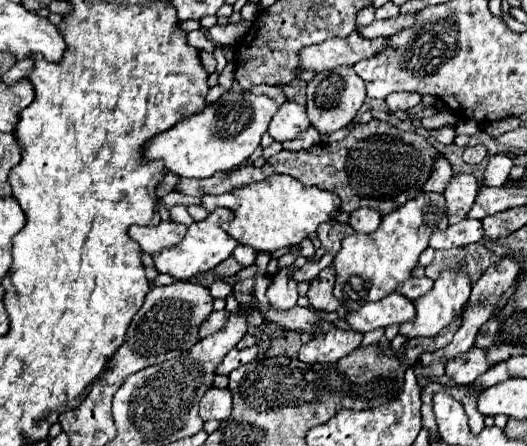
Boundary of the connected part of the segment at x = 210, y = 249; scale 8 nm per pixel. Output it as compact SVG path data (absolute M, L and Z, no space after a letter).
M217 208L205 220L193 222L189 226L185 238L175 248L165 248L163 252L157 252L153 256L155 268L161 274L171 274L171 276L175 276L179 280L189 280L191 276L197 276L201 272L211 270L213 266L217 266L219 262L229 258L231 252L237 246L237 242L231 240L231 236L227 236L227 232L223 232L223 228L221 228L221 224L227 222L227 220L231 220L231 210L229 208Z

